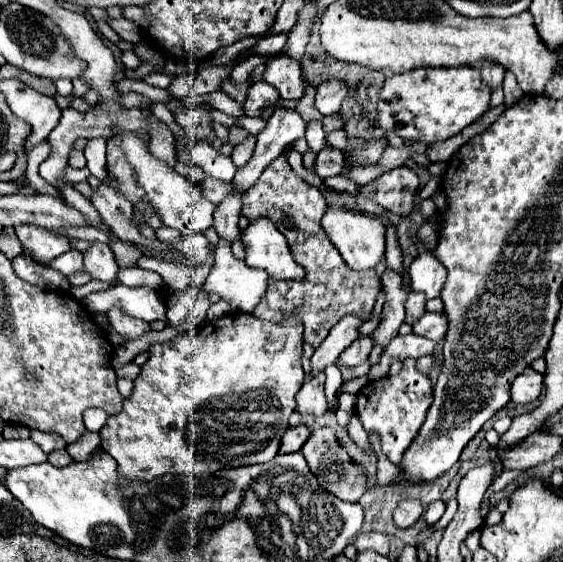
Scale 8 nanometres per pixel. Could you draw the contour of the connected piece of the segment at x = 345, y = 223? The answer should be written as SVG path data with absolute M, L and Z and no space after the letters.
M327 208L321 224L323 224L325 232L329 234L329 238L333 240L333 244L337 246L337 250L341 252L341 256L349 268L353 268L357 272L373 270L385 256L385 226L377 218L357 214L351 210Z

